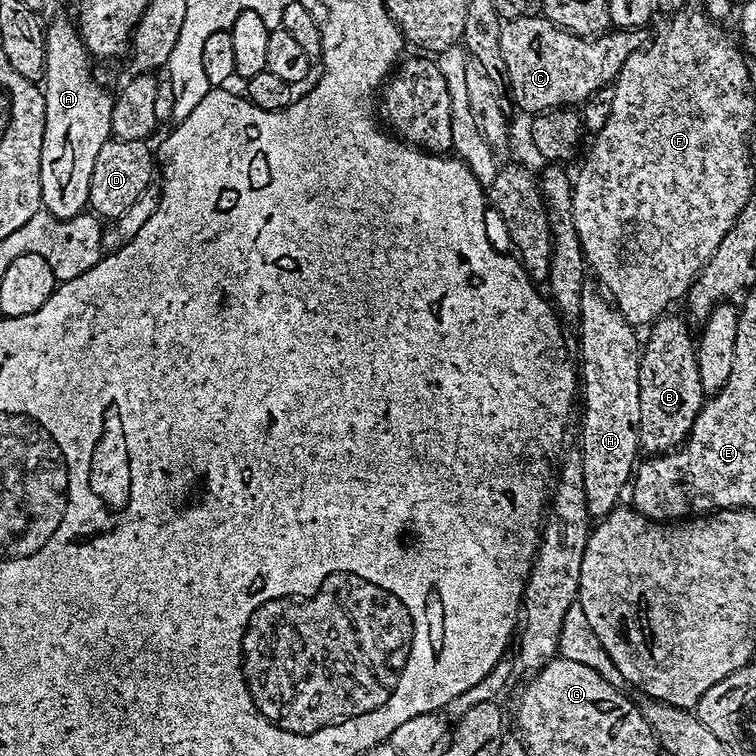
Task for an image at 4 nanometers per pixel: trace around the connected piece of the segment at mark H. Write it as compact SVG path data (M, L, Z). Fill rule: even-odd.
M586 286L582 290L579 328L578 392L582 404L584 400L584 418L580 424L578 451L582 462L588 515L603 518L615 512L621 503L620 495L623 492L625 495L638 464L636 455L641 455L642 452L642 402L638 386L642 344L639 339L636 341L637 329L592 286Z

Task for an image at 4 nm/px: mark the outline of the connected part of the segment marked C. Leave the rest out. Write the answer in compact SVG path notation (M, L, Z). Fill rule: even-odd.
M542 14L519 16L517 20L507 21L502 30L502 50L508 67L507 87L512 88L513 98L531 114L547 114L569 106L583 105L598 89L609 87L615 81L626 58L637 51L636 36L637 33L632 30L608 30L591 38L575 36L547 20Z

